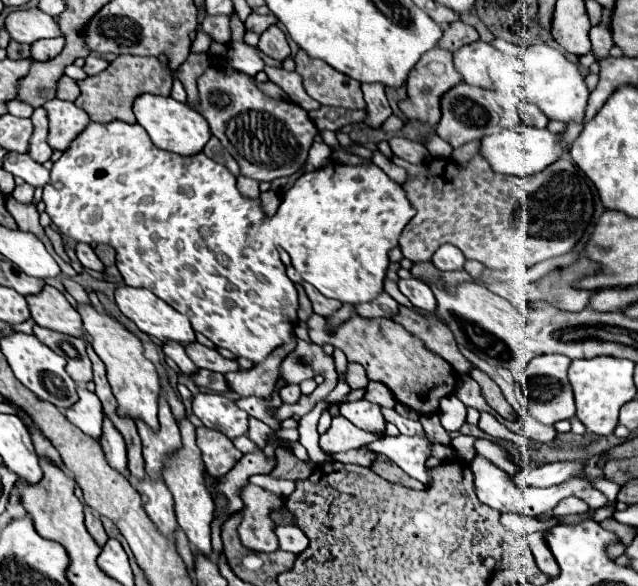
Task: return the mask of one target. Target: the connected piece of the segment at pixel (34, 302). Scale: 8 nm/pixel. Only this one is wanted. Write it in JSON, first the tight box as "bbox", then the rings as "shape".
{"bbox":[27,286,85,338],"shape":[[[45,286],[43,292],[29,296],[27,304],[31,310],[31,318],[37,326],[75,338],[85,338],[79,312],[53,286]]]}

